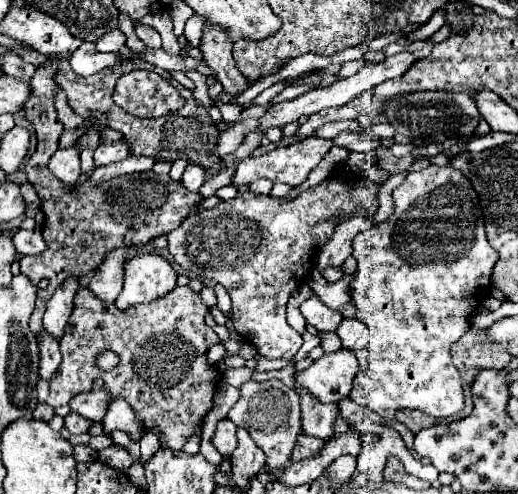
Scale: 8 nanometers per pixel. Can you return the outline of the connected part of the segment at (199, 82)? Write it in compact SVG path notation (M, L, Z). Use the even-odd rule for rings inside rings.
M189 71L186 75L194 82L195 89L193 91L193 96L196 102L203 107L208 107L212 104L212 101L208 95L208 85L206 82L206 77L200 75L196 71Z

